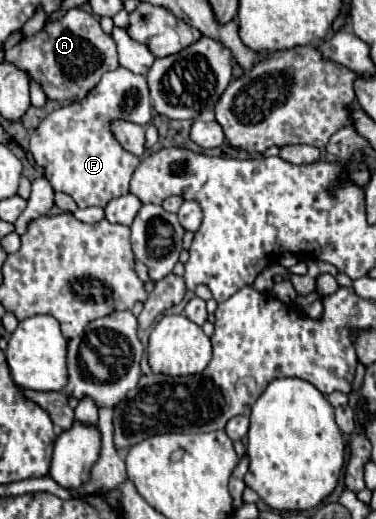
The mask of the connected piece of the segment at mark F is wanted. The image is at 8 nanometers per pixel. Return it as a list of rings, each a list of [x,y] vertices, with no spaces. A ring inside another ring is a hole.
[[[117,67],[115,71],[105,73],[99,85],[93,91],[89,91],[85,99],[49,113],[31,135],[31,153],[37,165],[45,169],[45,177],[49,179],[53,191],[71,195],[79,207],[91,207],[91,205],[105,207],[113,197],[129,193],[131,175],[141,163],[137,155],[125,151],[121,145],[117,145],[117,141],[113,141],[113,133],[109,133],[109,117],[121,117],[125,121],[135,121],[141,125],[145,125],[151,119],[149,89],[147,89],[147,79],[143,75],[135,75],[125,67]]]

